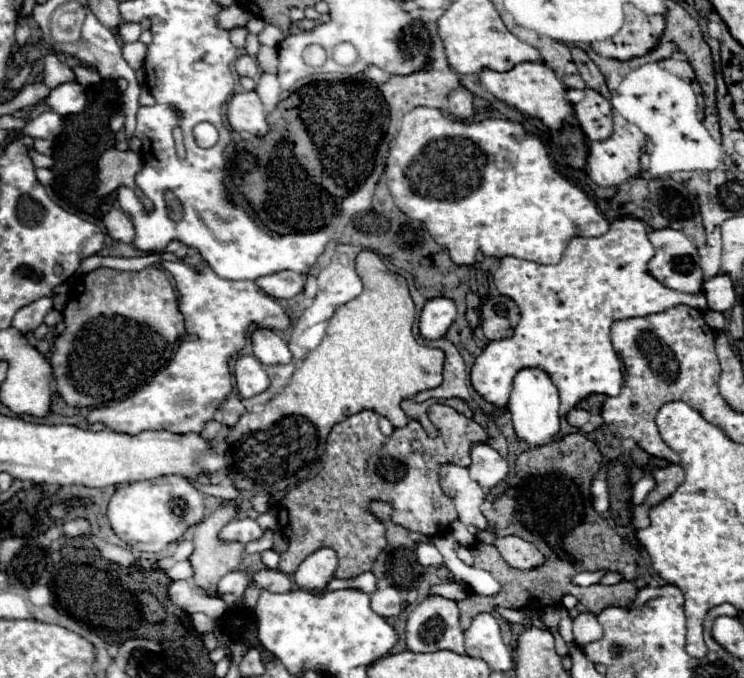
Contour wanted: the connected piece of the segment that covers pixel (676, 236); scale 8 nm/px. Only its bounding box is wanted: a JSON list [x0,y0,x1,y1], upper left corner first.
[648,228,704,294]

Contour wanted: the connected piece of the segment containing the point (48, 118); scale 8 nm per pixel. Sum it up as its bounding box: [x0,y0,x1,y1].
[20,110,62,140]

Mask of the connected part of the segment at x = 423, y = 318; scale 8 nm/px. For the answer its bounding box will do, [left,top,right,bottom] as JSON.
[418,298,456,340]

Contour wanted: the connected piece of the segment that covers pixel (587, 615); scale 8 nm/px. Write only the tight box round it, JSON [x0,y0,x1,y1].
[574,612,602,648]

